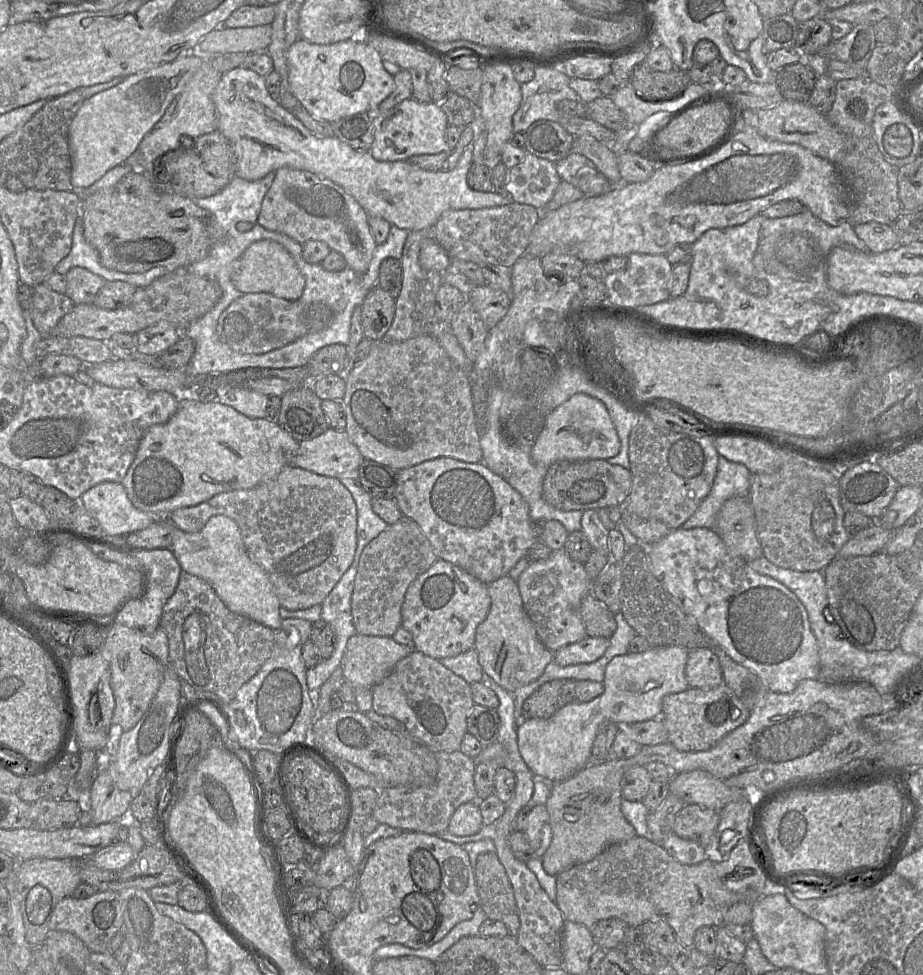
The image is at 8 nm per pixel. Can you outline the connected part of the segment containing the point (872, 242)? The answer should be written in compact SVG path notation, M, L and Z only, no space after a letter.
M868 222L855 225L853 229L872 253L882 253L899 245L898 235L892 225Z

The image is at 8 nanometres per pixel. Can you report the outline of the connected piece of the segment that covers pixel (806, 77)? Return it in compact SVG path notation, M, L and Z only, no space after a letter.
M802 60L774 71L774 84L785 100L809 103L817 76Z

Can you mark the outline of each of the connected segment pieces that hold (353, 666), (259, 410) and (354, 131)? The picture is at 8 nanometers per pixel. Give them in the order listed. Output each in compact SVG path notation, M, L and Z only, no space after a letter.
M366 635L352 636L346 646L341 667L346 682L355 688L372 689L385 679L395 665L414 651L413 647L395 642L392 637L377 637Z
M219 386L217 400L249 418L266 418L268 396L243 386Z
M367 113L341 118L332 123L334 136L356 151L369 151L374 141L373 121Z

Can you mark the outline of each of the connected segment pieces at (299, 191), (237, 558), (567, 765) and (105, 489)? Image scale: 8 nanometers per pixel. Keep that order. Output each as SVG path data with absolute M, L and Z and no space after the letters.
M289 167L276 170L273 184L262 201L258 223L265 229L284 234L302 245L312 240L325 242L331 250L339 252L348 267L358 274L367 271L377 245L368 224L368 213L353 196L327 178Z
M225 515L212 516L198 532L184 532L175 528L170 549L179 562L182 571L207 581L230 611L248 617L272 630L281 626L283 620L279 613L281 606L272 583L267 573L248 556L240 529L232 518Z
M676 646L651 647L645 652L614 657L605 669L603 694L590 702L569 703L547 719L527 719L517 727L519 753L530 771L549 783L564 781L591 764L591 750L600 727L613 722L629 725L659 718L662 701L668 694L679 693L689 688L685 667L688 658L686 649Z
M101 482L82 494L79 500L83 508L100 523L105 535L125 535L130 533L143 530L149 527L155 520L156 517L168 517L168 516L156 516L137 508L129 499L127 492L122 483L117 482Z

